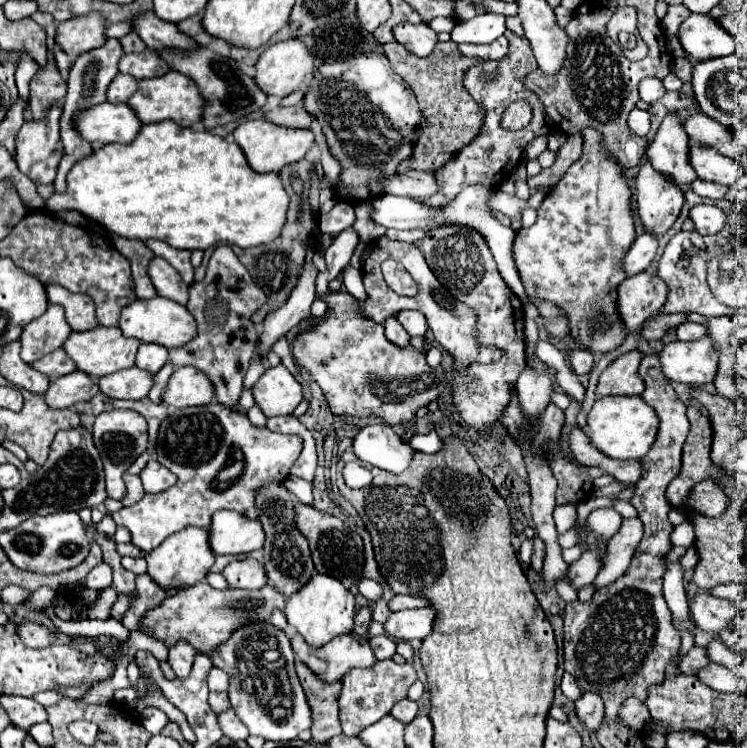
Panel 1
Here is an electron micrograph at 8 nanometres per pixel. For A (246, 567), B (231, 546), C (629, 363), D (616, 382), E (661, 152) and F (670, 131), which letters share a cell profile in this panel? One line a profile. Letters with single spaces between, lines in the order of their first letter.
A
B
C D
E F

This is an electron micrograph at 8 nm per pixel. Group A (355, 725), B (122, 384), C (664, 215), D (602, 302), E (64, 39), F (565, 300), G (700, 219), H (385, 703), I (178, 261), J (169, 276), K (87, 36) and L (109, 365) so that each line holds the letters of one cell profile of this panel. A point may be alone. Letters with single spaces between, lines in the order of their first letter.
A H
B
C
D F
E K
G
I
J
L

